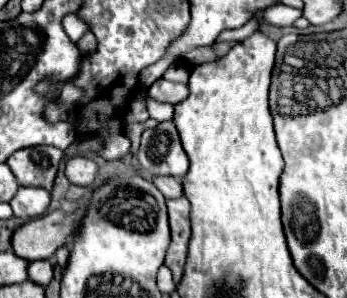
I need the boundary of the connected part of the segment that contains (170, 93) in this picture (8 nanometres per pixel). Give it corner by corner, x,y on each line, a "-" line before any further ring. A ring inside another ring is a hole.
159,78
149,90
149,96
157,102
167,102
167,104
179,104
181,100
185,100
189,96
189,88
187,84
177,84
177,82
169,82

